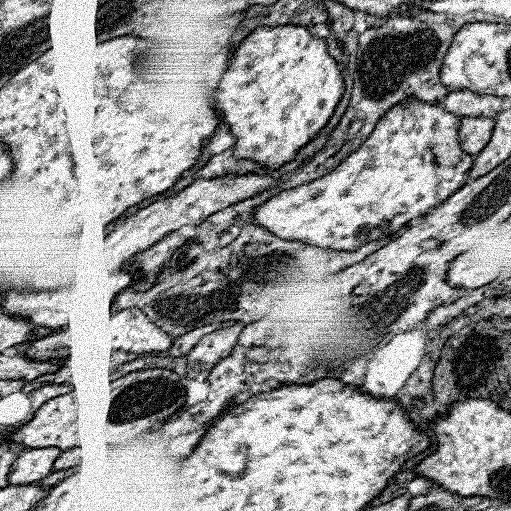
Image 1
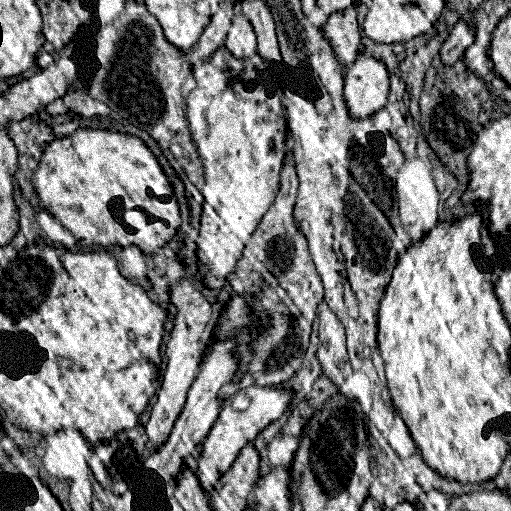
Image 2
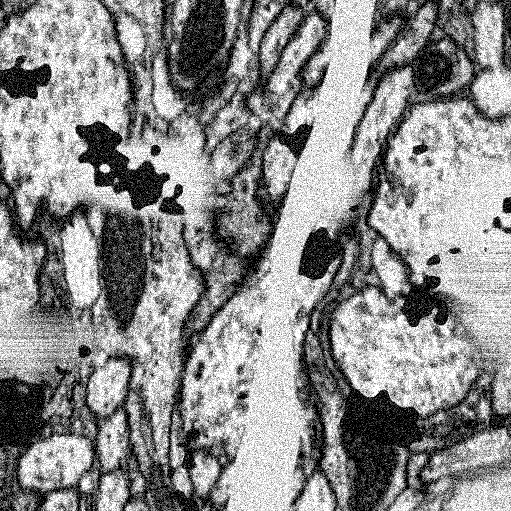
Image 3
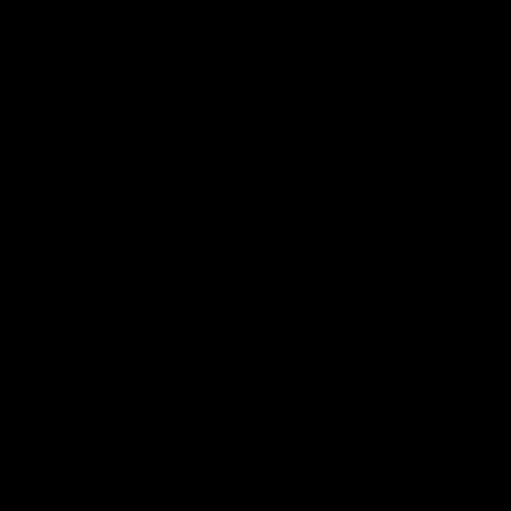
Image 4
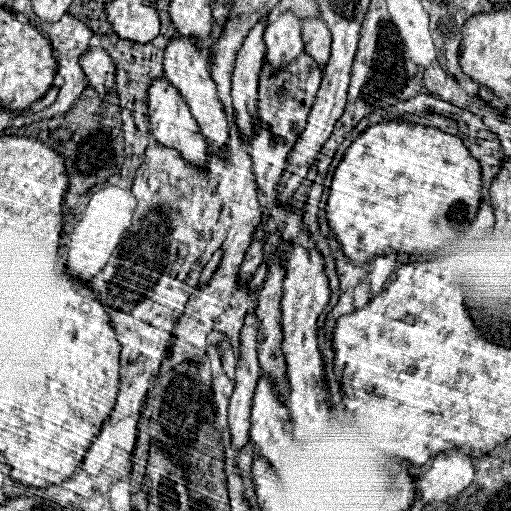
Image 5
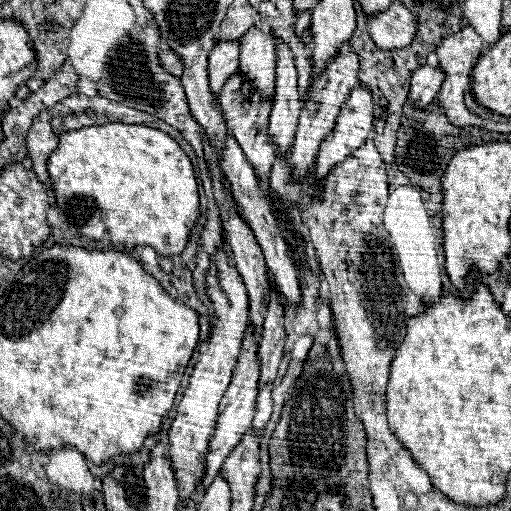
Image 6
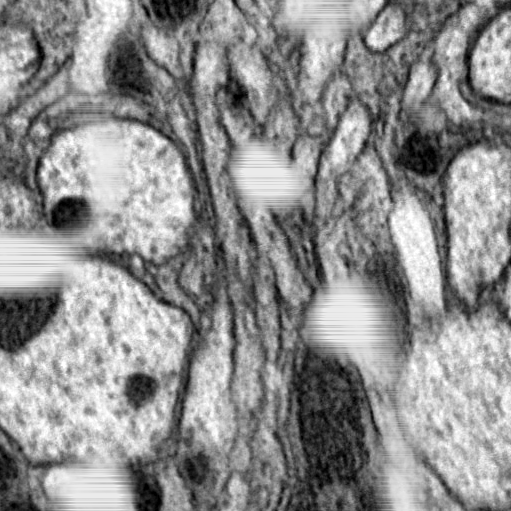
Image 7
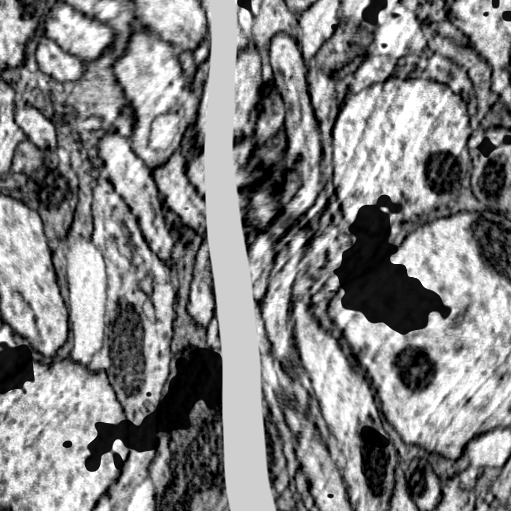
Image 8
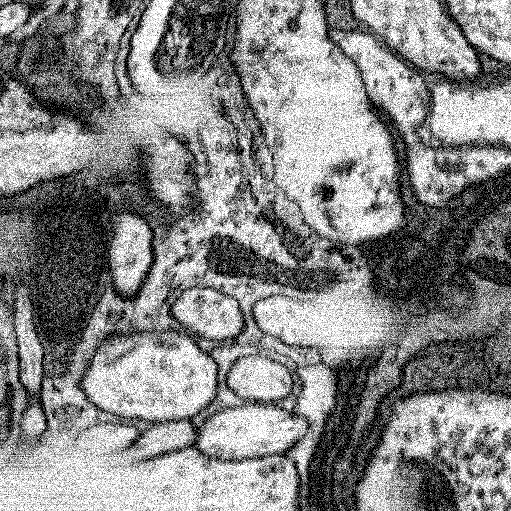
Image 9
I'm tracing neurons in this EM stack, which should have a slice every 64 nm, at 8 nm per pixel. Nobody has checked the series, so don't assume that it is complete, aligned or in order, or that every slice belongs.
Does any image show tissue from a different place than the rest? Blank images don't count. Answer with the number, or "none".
9

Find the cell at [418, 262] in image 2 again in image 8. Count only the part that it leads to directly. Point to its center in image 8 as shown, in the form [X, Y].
[56, 439]

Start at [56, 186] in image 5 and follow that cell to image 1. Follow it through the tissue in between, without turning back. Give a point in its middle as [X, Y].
[487, 451]

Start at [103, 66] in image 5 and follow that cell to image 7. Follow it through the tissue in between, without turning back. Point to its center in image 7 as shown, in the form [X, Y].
[423, 75]

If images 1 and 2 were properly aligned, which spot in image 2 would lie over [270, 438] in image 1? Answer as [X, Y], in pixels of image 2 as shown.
[411, 340]

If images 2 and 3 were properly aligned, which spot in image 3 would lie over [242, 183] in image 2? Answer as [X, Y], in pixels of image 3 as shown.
[238, 340]

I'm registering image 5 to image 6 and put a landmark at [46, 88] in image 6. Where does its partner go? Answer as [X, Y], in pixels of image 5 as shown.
[458, 89]

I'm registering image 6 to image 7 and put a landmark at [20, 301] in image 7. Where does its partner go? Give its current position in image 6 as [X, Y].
[27, 295]

